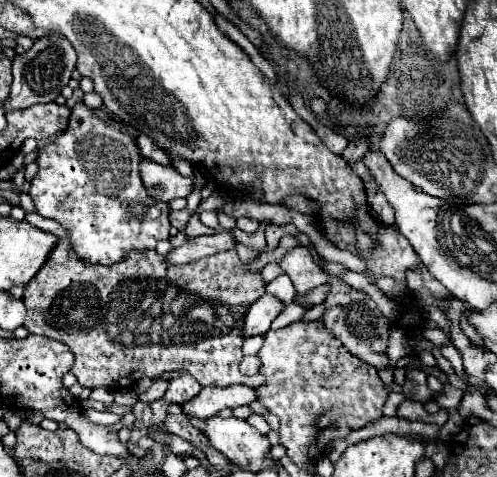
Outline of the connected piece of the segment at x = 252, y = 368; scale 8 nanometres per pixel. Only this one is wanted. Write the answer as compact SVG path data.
M256 355L244 357L242 363L240 363L240 371L242 371L244 375L256 375L258 369L260 369L260 359L258 359Z

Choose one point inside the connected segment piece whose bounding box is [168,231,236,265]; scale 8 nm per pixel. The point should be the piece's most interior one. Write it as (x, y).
(197, 247)

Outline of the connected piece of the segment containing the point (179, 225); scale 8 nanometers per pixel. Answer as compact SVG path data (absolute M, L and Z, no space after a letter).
M172 211L172 213L170 213L170 223L172 223L172 227L176 227L178 231L184 231L184 229L186 229L188 219L190 219L190 211Z

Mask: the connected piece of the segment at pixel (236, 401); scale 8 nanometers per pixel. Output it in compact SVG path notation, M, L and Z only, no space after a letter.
M230 385L230 387L204 387L194 399L182 405L182 411L188 419L208 419L216 415L220 409L234 409L238 405L250 405L258 401L256 391L246 385Z

